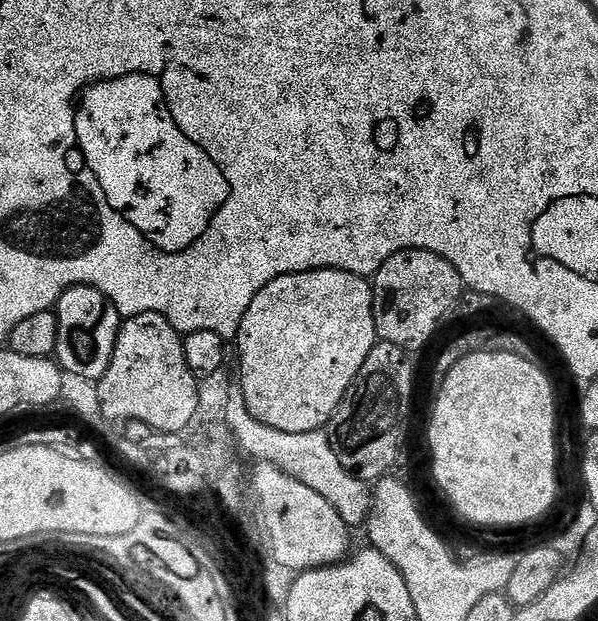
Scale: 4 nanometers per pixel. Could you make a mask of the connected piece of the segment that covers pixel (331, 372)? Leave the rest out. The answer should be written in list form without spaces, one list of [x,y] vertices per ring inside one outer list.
[[[343,270],[287,272],[258,293],[238,329],[238,366],[242,369],[240,389],[248,412],[269,428],[302,433],[322,430],[329,423],[340,400],[348,392],[356,372],[364,368],[368,352],[378,345],[374,319],[374,291],[359,274]]]

